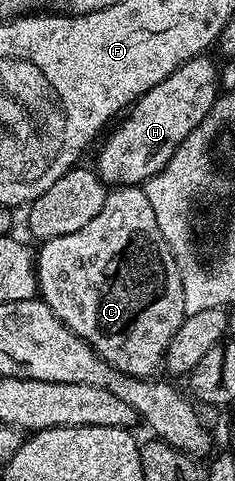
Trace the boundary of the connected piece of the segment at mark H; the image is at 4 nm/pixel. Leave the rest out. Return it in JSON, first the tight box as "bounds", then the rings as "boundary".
{"bounds":[95,57,219,189],"boundary":[[[198,57],[179,65],[171,77],[159,81],[159,85],[132,104],[124,118],[104,136],[105,144],[95,162],[98,177],[113,189],[144,185],[152,175],[164,169],[175,149],[205,120],[218,94],[219,67],[209,57]]]}

